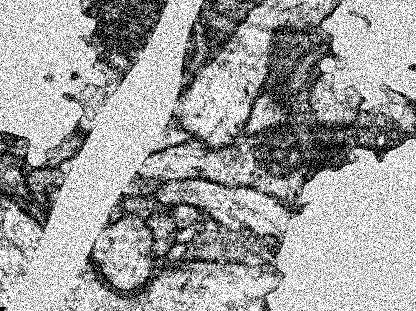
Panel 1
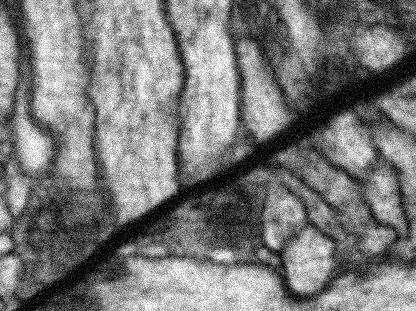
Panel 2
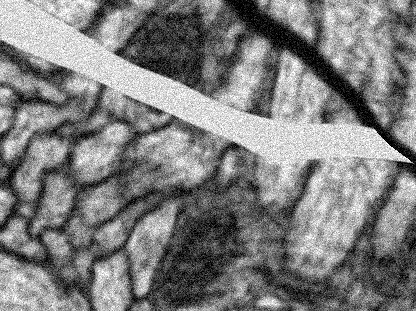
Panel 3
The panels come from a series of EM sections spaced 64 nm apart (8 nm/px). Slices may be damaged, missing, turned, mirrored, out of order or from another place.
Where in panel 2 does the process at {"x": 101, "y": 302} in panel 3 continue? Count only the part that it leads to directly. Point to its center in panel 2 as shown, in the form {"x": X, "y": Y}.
{"x": 308, "y": 257}

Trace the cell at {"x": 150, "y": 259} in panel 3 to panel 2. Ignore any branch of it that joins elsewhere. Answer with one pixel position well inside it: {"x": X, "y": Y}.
{"x": 283, "y": 215}

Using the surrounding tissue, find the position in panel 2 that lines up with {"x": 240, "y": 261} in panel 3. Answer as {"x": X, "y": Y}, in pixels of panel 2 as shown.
{"x": 193, "y": 213}

